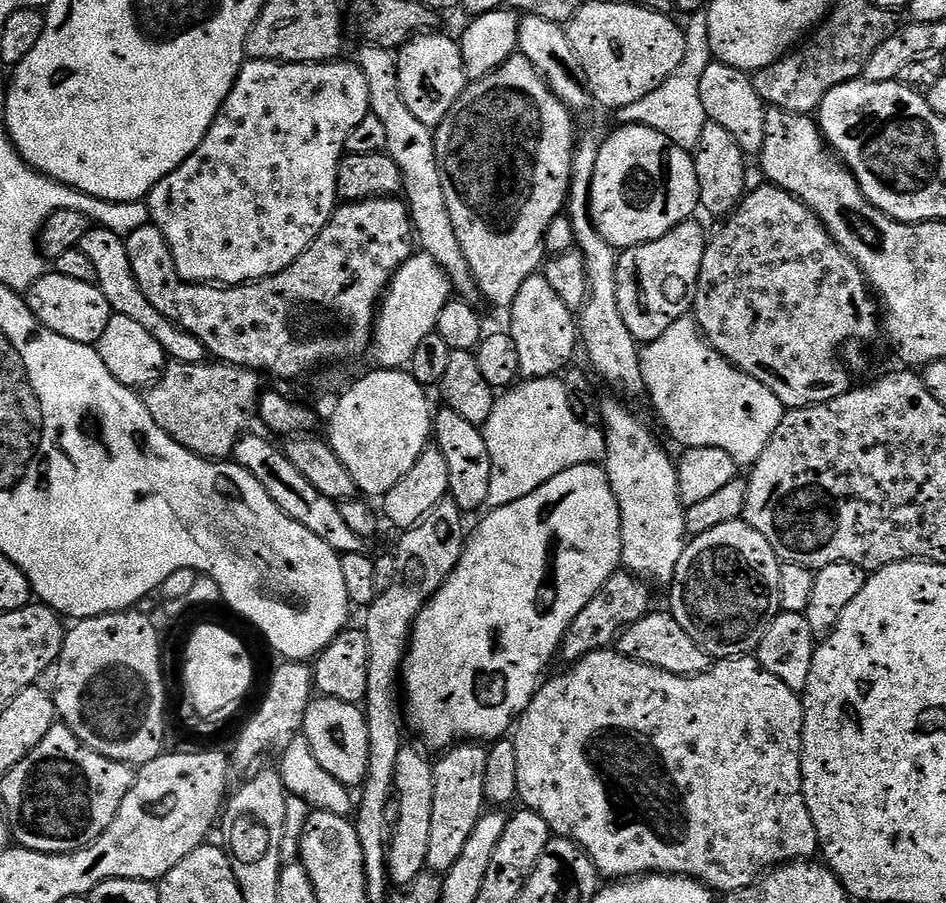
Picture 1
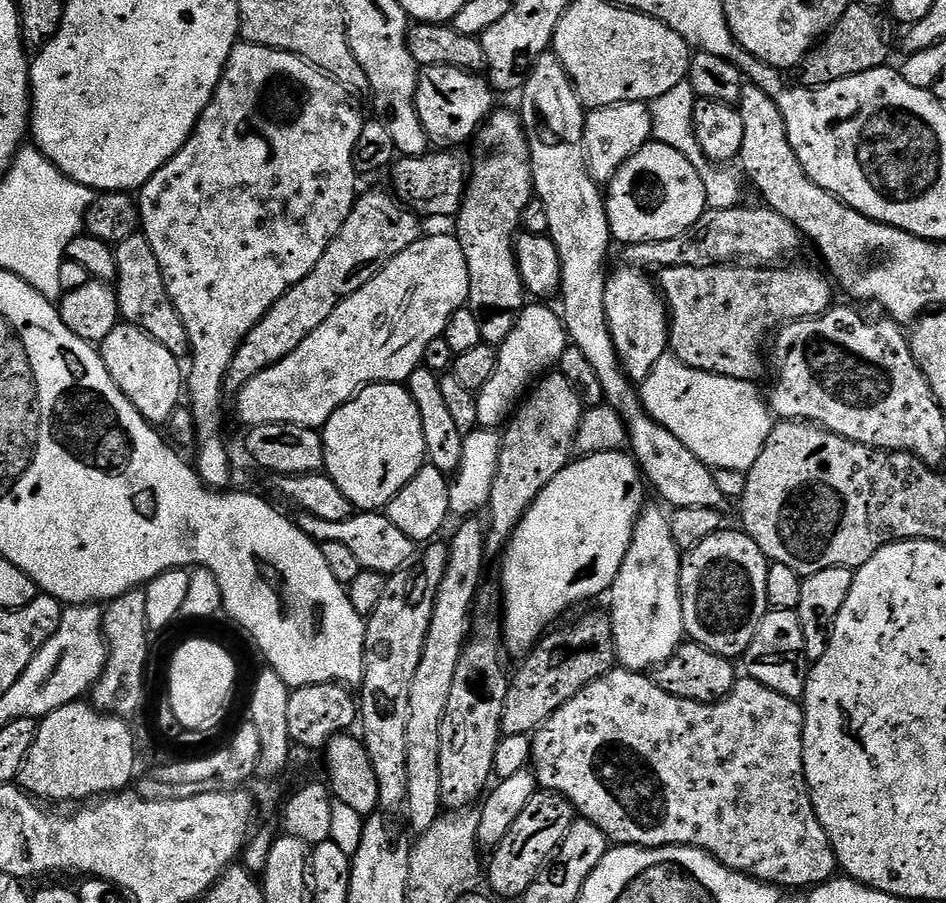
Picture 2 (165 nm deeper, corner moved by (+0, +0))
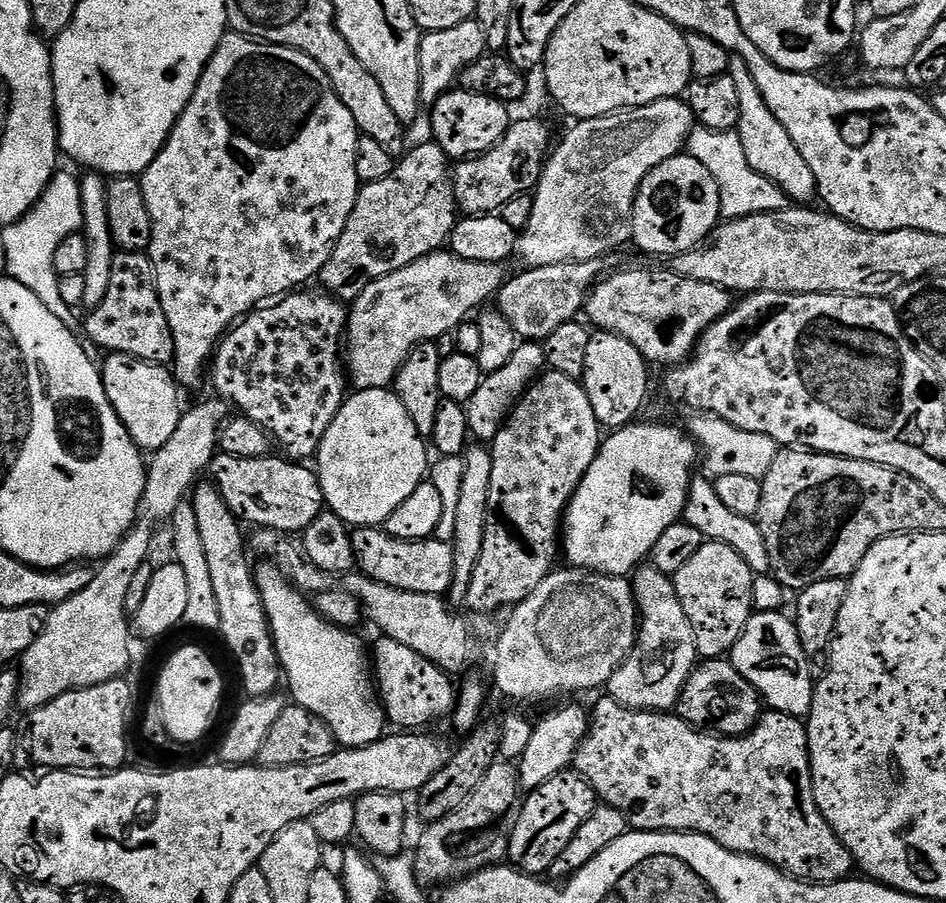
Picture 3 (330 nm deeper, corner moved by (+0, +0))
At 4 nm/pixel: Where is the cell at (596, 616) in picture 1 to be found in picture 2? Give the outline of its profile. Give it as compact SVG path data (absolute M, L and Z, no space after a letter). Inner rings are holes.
M600 612L589 620L566 628L562 632L552 630L540 643L523 657L521 666L511 677L506 702L502 710L501 733L504 736L531 737L547 722L558 706L566 706L578 690L590 686L602 674L617 667L616 643L612 633L612 621Z

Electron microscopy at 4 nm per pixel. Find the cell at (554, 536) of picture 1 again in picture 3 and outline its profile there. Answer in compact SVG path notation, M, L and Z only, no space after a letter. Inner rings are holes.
M640 423L615 429L601 443L600 453L568 503L562 521L562 556L571 567L627 577L651 557L659 536L684 515L698 445L685 429Z

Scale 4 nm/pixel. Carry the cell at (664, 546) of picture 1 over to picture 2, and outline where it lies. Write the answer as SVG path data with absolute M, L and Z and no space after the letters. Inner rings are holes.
M648 506L640 513L626 558L610 589L616 659L619 667L632 672L647 673L659 668L686 640L680 597L682 550L674 542L669 513L660 508Z

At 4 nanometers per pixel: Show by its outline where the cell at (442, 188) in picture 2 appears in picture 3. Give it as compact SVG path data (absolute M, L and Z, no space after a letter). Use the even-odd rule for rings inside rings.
M513 119L506 134L494 147L480 156L459 161L452 168L452 189L457 209L464 216L491 216L499 213L510 198L531 193L544 172L553 144L552 132L542 121Z

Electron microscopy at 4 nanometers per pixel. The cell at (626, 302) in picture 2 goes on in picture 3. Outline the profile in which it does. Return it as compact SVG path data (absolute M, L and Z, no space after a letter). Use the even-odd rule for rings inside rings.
M596 330L592 332L590 346L586 346L586 370L584 371L583 385L586 390L586 398L590 398L590 406L594 406L594 418L600 424L601 429L615 430L625 428L633 423L648 396L648 371L650 365L640 351L626 338L622 338L617 332Z

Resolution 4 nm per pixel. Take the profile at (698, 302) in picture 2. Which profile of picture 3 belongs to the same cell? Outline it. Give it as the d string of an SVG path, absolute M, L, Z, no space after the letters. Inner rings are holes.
M628 268L625 272L620 271L621 270L616 270L611 274L605 275L603 279L592 287L587 300L584 302L583 315L586 317L587 323L591 325L593 329L603 330L606 332L617 332L617 334L622 338L626 338L640 351L640 353L644 356L644 359L648 361L649 365L652 366L656 366L656 364L668 364L664 366L675 366L677 364L684 363L684 361L696 351L696 344L700 341L700 335L705 332L705 330L708 329L715 320L725 316L726 313L728 313L728 309L731 308L734 303L733 293L729 292L728 289L720 288L718 285L711 284L710 282L685 280L683 276L680 276L677 272L673 272L671 270L665 270L665 272L663 272L660 268Z

